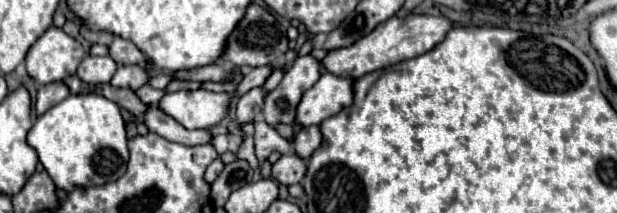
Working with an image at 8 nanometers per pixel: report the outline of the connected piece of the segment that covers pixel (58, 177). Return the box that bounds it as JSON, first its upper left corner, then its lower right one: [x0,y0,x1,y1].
[27,94,129,192]

